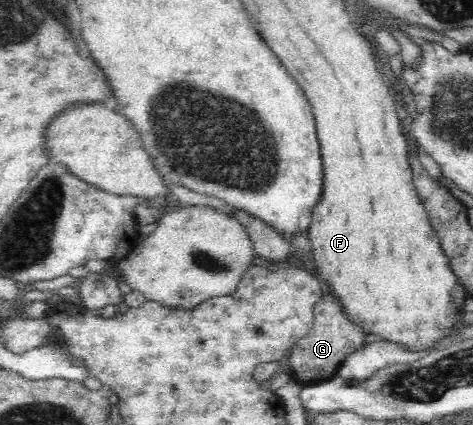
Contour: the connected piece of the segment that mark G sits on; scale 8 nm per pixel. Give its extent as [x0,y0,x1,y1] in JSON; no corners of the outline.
[289,294,366,386]

